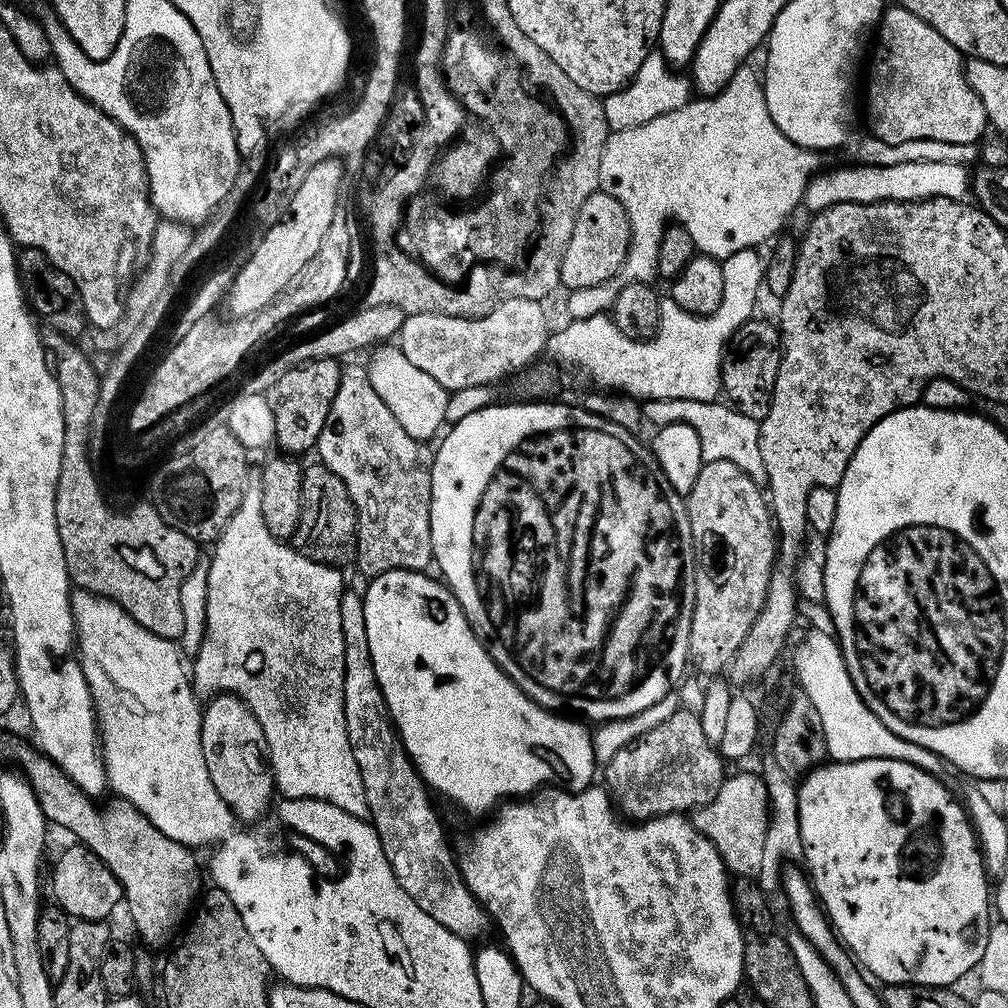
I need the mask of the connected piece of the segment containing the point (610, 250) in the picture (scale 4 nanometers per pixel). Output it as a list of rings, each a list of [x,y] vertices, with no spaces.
[[[592,192],[590,198],[586,198],[586,202],[582,202],[582,206],[575,212],[574,234],[570,234],[562,254],[561,285],[568,290],[589,288],[613,279],[624,265],[631,241],[630,218],[622,202],[605,192]]]

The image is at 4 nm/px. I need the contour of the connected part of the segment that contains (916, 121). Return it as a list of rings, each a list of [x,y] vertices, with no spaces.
[[[888,6],[884,9],[884,14],[880,18],[878,25],[878,33],[880,32],[880,45],[876,48],[876,57],[872,60],[872,65],[868,68],[868,124],[872,127],[871,135],[877,140],[884,143],[900,143],[907,142],[911,139],[937,140],[938,142],[976,144],[979,136],[983,134],[984,128],[989,127],[988,115],[986,114],[986,106],[982,106],[982,98],[978,98],[978,94],[974,94],[974,90],[968,81],[968,73],[966,71],[965,57],[954,46],[950,46],[950,42],[946,42],[946,38],[942,38],[942,34],[938,34],[938,30],[934,30],[934,26],[930,26],[926,22],[922,22],[922,18],[918,18],[914,14],[910,14],[910,10]]]

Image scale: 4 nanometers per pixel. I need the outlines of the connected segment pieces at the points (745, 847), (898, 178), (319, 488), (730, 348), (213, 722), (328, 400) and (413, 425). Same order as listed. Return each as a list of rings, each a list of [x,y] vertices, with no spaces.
[[[744,774],[736,775],[732,781],[723,783],[723,791],[718,793],[712,801],[713,808],[697,809],[692,818],[694,829],[702,833],[715,846],[723,857],[728,870],[735,875],[757,877],[761,872],[763,845],[770,805],[768,802],[768,787],[761,775]]]
[[[916,161],[903,162],[896,166],[882,166],[860,162],[853,168],[832,168],[829,172],[820,170],[812,176],[807,188],[804,190],[803,207],[809,208],[809,213],[821,212],[835,204],[854,202],[855,204],[869,204],[879,200],[927,200],[929,196],[945,196],[951,200],[964,200],[967,192],[970,192],[970,172],[963,164],[951,164],[950,162]]]
[[[313,462],[304,468],[302,490],[302,514],[298,518],[296,533],[290,541],[292,547],[297,548],[306,558],[323,564],[351,565],[356,558],[356,547],[360,545],[360,518],[356,515],[350,490],[346,490],[346,482],[342,482],[342,478],[338,478],[338,474],[334,474],[334,470],[330,470],[326,465]]]
[[[753,318],[748,320],[728,341],[724,355],[720,358],[720,386],[723,395],[734,405],[736,411],[745,412],[757,422],[763,420],[768,411],[772,387],[780,369],[780,329],[768,320]]]
[[[221,691],[212,698],[209,704],[203,705],[200,722],[200,741],[202,754],[206,758],[208,776],[214,782],[220,797],[239,817],[256,816],[267,806],[268,795],[274,792],[274,773],[266,759],[268,740],[264,736],[264,727],[258,722],[258,718],[250,711],[248,705],[231,691]]]
[[[339,359],[310,360],[297,368],[286,370],[277,378],[267,393],[267,400],[273,408],[275,443],[281,444],[288,454],[312,452],[322,434],[322,426],[330,414],[334,394],[338,394],[338,382],[342,364]]]
[[[388,346],[377,347],[372,353],[377,352],[366,360],[370,382],[374,390],[378,390],[378,398],[382,398],[386,406],[390,406],[390,414],[394,414],[398,422],[402,422],[402,430],[406,430],[406,434],[410,434],[415,440],[431,441],[431,436],[445,427],[444,415],[450,393],[441,384],[434,382],[434,378],[430,378],[426,370],[418,370],[418,366],[414,366],[414,362],[406,358],[399,346],[386,347]]]

